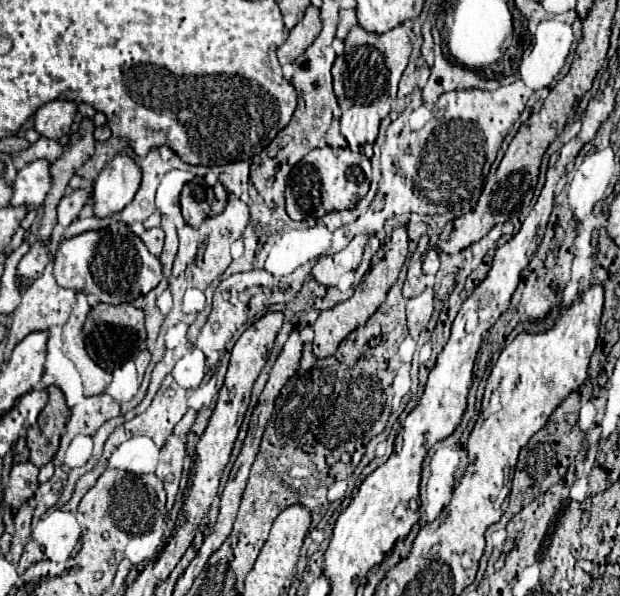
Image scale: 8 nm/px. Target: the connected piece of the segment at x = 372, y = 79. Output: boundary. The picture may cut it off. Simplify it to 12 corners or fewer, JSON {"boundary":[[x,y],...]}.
{"boundary":[[355,25],[333,63],[349,149],[373,143],[411,55]]}

